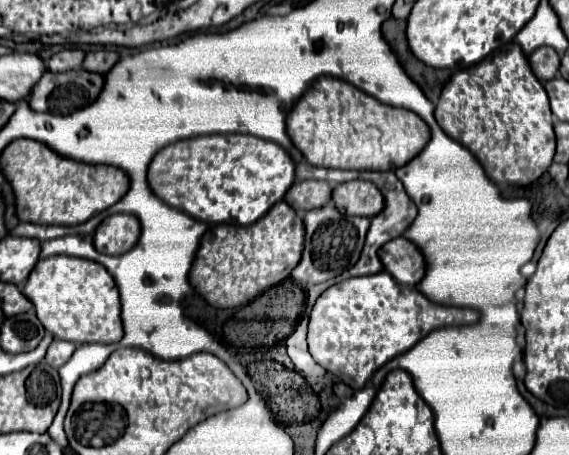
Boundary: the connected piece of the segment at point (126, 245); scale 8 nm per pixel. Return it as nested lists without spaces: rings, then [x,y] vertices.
[[[116,213],[106,217],[96,233],[94,247],[104,255],[122,255],[134,247],[140,237],[140,223],[134,215]]]

